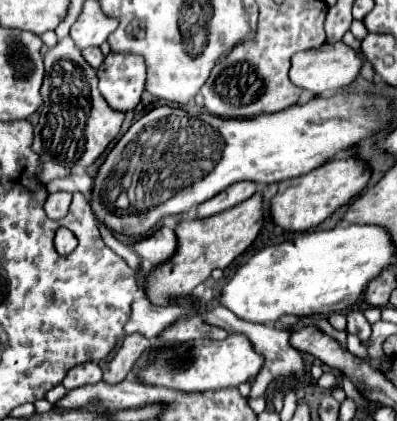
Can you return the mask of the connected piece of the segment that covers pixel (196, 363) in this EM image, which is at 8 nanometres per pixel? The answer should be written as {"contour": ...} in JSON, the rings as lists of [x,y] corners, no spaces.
{"contour":[[[229,334],[225,340],[191,340],[191,342],[161,346],[161,348],[151,346],[135,362],[133,376],[143,384],[165,386],[179,392],[209,392],[209,390],[213,392],[213,390],[223,390],[223,388],[237,388],[243,382],[251,382],[261,370],[263,362],[265,360],[259,358],[259,354],[251,348],[249,338],[245,338],[243,334]]]}

